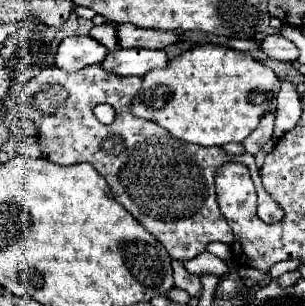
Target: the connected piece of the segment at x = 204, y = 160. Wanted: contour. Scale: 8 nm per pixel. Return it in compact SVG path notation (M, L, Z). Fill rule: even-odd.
M50 66L24 84L22 92L16 98L16 104L22 116L36 122L40 128L38 146L42 158L64 166L90 162L106 178L114 198L168 250L170 258L174 260L192 260L194 256L202 254L210 242L216 240L232 244L232 230L228 222L222 222L214 192L214 172L226 162L242 162L248 166L248 170L252 170L252 180L258 188L260 198L260 218L264 222L274 224L284 216L278 202L262 186L260 172L252 154L230 156L220 146L204 148L188 144L174 138L156 122L132 116L128 112L128 106L138 88L138 76L116 76L100 70L98 66L88 66L76 72L64 72L58 66ZM54 82L62 84L70 96L56 114L42 116L30 108L30 98L36 94L38 86ZM102 102L108 102L116 110L116 118L108 126L98 122L92 114L92 108Z

